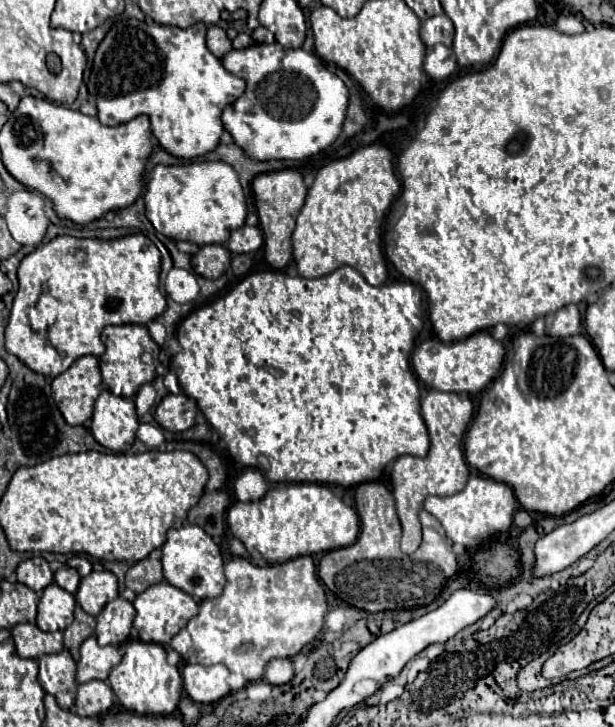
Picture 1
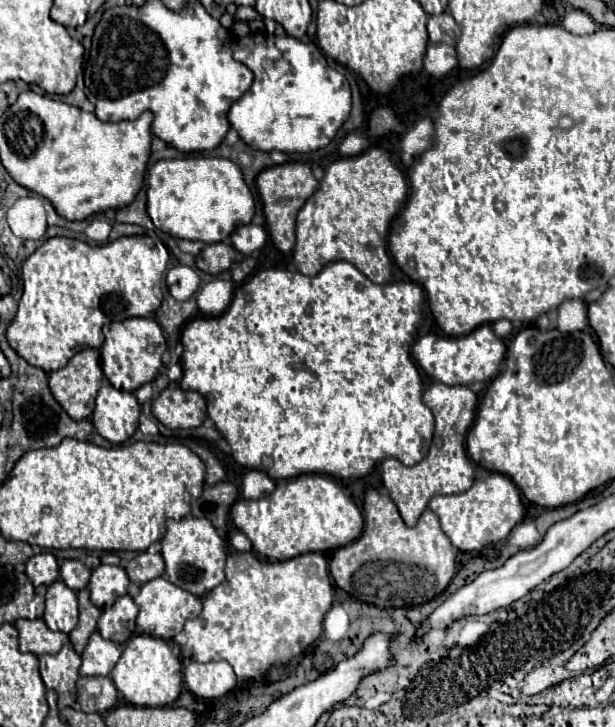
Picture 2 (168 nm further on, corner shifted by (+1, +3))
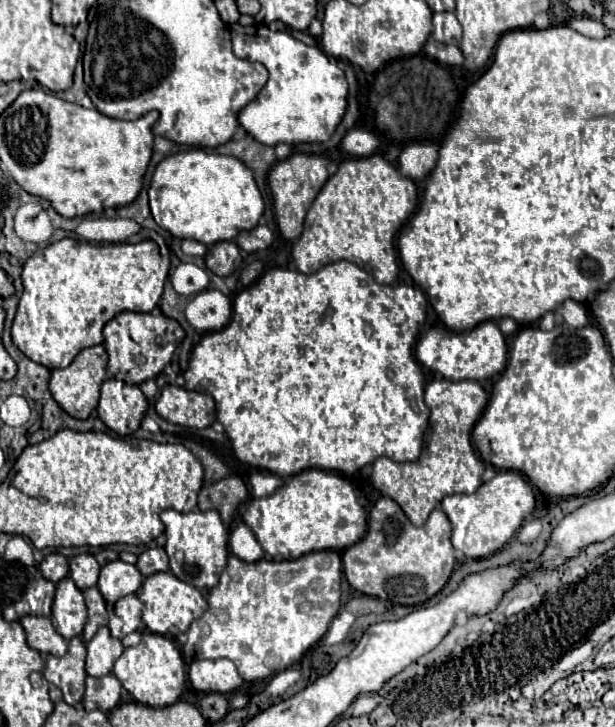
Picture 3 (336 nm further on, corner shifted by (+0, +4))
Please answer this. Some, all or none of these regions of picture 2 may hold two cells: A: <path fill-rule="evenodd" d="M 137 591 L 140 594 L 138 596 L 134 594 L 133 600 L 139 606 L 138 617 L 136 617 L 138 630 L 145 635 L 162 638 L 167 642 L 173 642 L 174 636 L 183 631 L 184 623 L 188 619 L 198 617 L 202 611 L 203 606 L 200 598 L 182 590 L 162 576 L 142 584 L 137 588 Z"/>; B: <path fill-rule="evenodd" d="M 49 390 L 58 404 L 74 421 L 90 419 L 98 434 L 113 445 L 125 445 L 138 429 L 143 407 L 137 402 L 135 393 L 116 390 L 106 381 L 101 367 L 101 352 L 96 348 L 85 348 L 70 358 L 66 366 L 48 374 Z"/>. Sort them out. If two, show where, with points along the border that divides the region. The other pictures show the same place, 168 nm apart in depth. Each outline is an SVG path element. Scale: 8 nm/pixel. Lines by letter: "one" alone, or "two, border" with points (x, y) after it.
A: one
B: two, border (105, 380), (96, 394), (90, 418)

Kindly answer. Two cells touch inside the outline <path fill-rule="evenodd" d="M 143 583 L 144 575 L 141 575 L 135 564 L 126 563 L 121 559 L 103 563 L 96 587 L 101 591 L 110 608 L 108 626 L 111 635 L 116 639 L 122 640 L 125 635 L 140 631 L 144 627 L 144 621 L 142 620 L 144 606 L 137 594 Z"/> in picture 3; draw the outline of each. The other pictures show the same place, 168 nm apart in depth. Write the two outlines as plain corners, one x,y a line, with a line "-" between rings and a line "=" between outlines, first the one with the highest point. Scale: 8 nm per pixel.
118,559
103,563
96,587
110,608
121,597
138,593
143,583
144,575
141,575
135,564
=
130,593
117,600
109,609
108,626
111,635
122,640
125,635
143,629
143,608
137,593

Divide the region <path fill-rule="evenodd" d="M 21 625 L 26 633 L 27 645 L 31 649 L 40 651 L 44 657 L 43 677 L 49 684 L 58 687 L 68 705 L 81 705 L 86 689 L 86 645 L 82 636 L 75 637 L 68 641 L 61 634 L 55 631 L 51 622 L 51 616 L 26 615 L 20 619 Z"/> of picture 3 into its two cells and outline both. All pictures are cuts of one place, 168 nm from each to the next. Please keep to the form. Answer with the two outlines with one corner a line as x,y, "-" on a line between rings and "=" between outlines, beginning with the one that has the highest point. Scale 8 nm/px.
26,615
20,622
26,633
27,645
40,651
43,657
63,657
67,653
68,642
55,631
51,616
=
82,636
68,641
68,651
63,657
54,657
53,655
44,657
43,677
49,684
58,687
68,705
81,705
86,689
86,678
88,677
86,672
86,645

